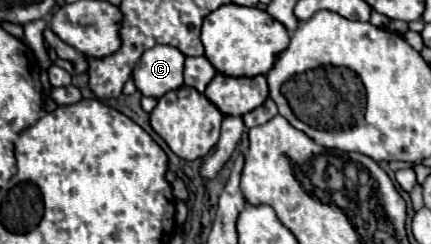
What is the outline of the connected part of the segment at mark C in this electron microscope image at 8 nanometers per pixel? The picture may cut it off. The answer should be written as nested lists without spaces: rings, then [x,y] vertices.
[[[153,46],[133,68],[133,82],[143,96],[161,98],[183,84],[185,56],[173,46]]]

